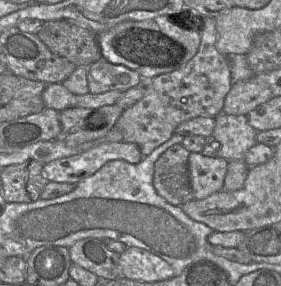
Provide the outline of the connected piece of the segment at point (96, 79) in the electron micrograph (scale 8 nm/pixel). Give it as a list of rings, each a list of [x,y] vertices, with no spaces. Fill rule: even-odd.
[[[104,58],[89,65],[87,70],[88,87],[91,93],[112,90],[123,93],[143,81],[135,70],[121,64],[113,64]]]

